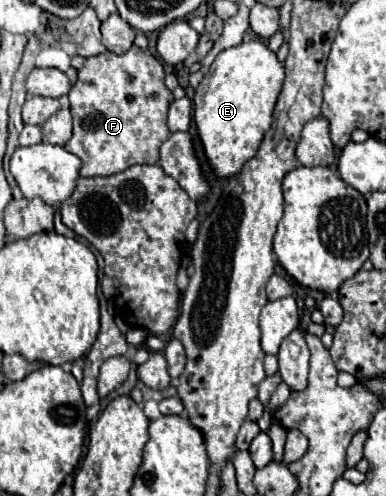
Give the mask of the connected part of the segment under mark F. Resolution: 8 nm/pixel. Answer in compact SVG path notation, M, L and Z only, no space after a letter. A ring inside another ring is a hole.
M132 45L124 55L106 51L88 57L68 99L74 131L64 147L82 159L82 177L106 177L138 163L158 161L158 149L170 137L166 113L174 97L164 85L162 63L150 51Z

